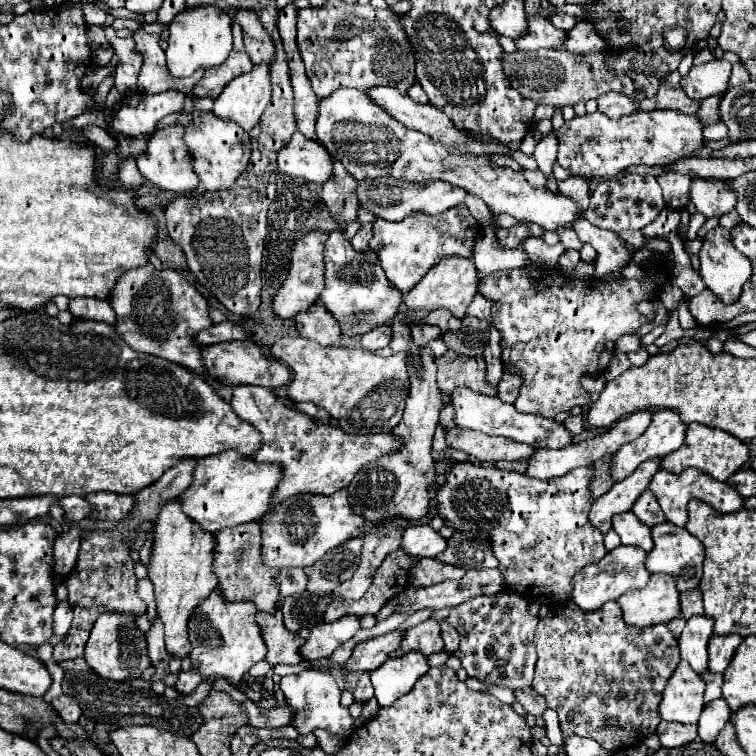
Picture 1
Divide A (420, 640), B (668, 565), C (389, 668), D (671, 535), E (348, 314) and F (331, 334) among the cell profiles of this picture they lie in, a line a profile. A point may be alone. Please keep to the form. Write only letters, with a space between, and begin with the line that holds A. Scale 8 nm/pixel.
A
B D
C
E
F

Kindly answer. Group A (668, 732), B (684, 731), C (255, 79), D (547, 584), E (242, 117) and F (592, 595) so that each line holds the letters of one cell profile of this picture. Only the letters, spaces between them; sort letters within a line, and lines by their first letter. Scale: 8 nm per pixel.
A B
C E
D
F

